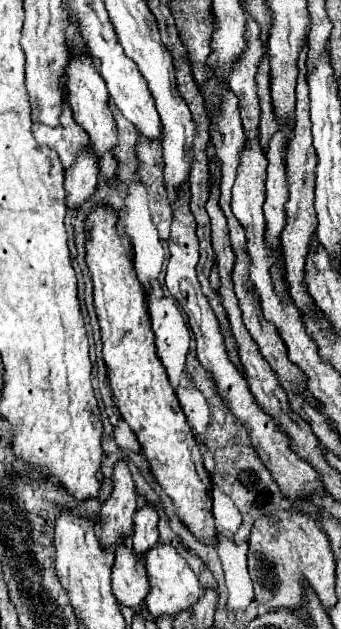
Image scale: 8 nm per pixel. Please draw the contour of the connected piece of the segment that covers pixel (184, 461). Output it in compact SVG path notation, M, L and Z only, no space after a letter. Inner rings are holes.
M96 208L86 222L86 228L90 230L90 236L86 240L86 262L92 274L94 282L94 306L100 322L100 332L102 332L102 344L104 344L104 362L108 366L108 376L112 384L112 392L120 410L120 416L130 424L134 430L142 452L146 454L152 474L156 480L162 484L164 492L174 500L176 514L178 518L188 524L188 528L202 540L202 542L214 542L216 538L216 528L214 528L214 518L212 518L212 500L210 500L210 476L202 464L202 454L196 444L196 438L188 426L188 420L180 408L178 396L166 376L166 368L162 368L162 362L158 360L154 352L154 334L150 332L150 318L144 306L146 292L144 286L140 284L132 258L126 256L126 250L120 242L120 234L116 230L116 216L108 212L106 208Z

